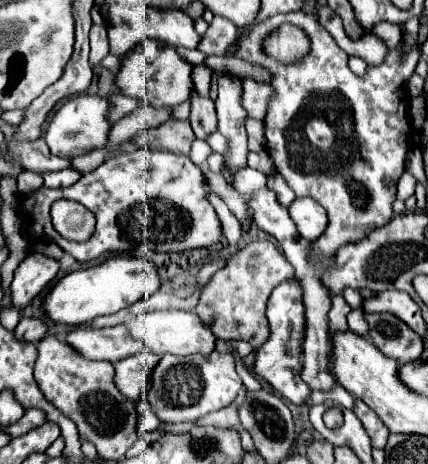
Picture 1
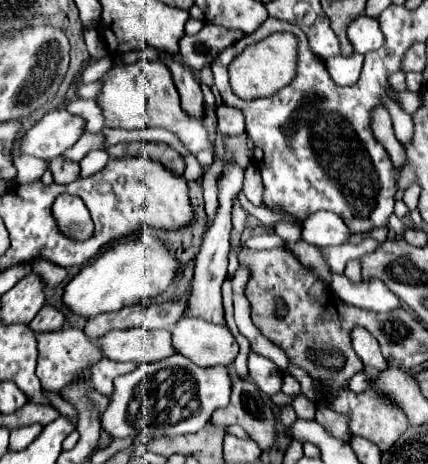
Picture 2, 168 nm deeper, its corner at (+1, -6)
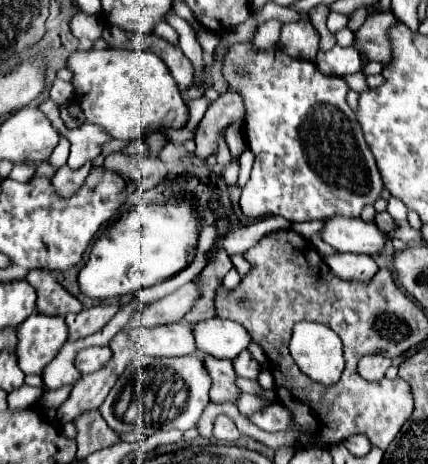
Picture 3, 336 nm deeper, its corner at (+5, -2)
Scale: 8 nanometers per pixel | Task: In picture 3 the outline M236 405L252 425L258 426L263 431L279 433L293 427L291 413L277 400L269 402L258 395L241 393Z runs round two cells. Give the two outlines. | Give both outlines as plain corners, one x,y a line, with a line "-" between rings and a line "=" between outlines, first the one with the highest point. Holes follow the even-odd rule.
241,393
240,399
237,400
236,405
238,410
242,413
243,416
248,420
249,416
257,410
261,410
269,404
274,404
275,401
269,402
267,400
261,399
258,395
253,395
249,393
=
275,400
274,404
269,404
269,406
253,412
253,414
249,416
248,421
250,421
252,425
261,428
261,430
271,433
279,433
293,427
291,413
288,408
282,406
282,403
279,403
277,400

